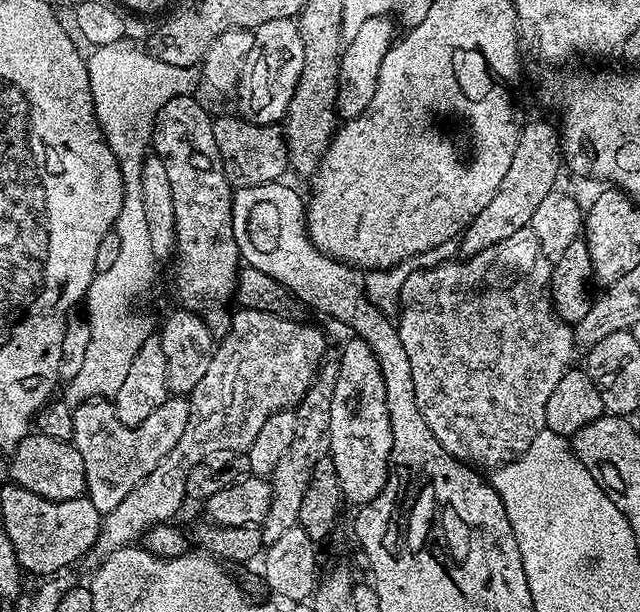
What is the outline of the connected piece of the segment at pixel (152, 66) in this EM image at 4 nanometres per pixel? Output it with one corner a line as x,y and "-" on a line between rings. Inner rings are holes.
121,38
116,43
101,43
92,55
86,56
89,69
89,89
93,118
99,122
101,138
107,142
123,178
121,213
117,213
114,230
121,237
121,250
110,269
91,278
85,296
85,318
89,327
89,349
85,362
77,369
77,377
66,380
65,402
72,409
92,399
114,400
117,389
129,374
129,365
137,357
137,349
152,338
151,315
147,312
147,298
155,283
157,260
149,237
145,204
141,197
141,165
145,165
152,150
151,133
160,109
175,95
189,95
201,83
195,67
169,65
150,50
127,43

